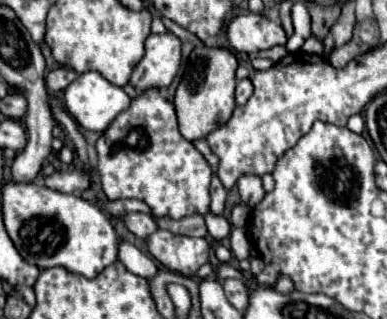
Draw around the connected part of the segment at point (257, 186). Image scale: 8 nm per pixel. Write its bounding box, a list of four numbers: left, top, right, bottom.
[237,175,265,209]

